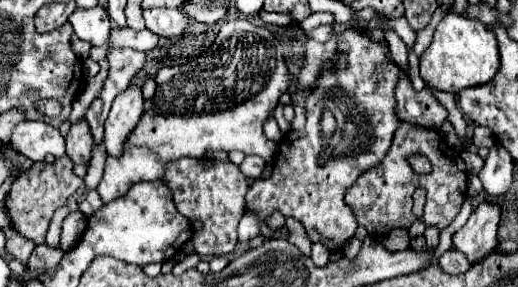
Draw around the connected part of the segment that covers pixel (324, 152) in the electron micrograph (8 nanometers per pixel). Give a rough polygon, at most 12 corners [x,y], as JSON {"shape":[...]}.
{"shape":[[344,32],[306,126],[254,180],[280,210],[332,252],[356,232],[342,200],[392,144],[398,66]]}

